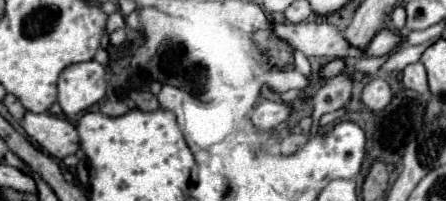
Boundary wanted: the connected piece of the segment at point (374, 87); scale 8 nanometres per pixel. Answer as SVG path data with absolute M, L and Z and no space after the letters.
M373 79L363 87L363 103L371 111L383 111L387 103L391 103L391 87L385 79Z

